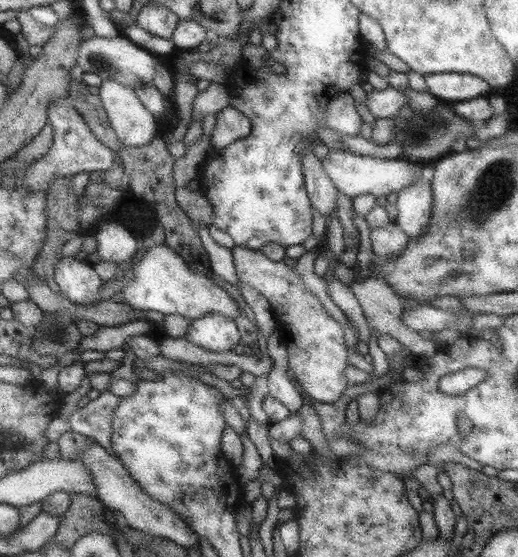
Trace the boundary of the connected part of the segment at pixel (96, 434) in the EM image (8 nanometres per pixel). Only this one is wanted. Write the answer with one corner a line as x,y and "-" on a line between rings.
105,391
98,398
90,400
85,407
78,407
69,416
72,430
93,437
109,454
115,455
112,441
113,417
121,399
121,396

